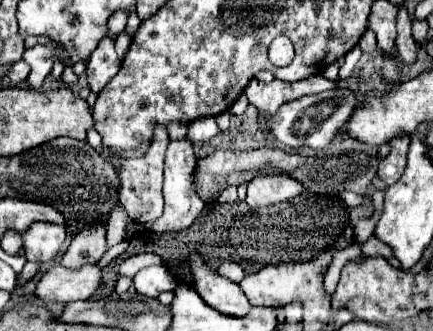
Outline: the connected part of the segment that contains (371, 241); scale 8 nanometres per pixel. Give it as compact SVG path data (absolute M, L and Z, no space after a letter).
M370 236L362 246L360 246L360 256L382 256L382 258L392 258L392 250L386 248L384 242L378 242L374 236Z

